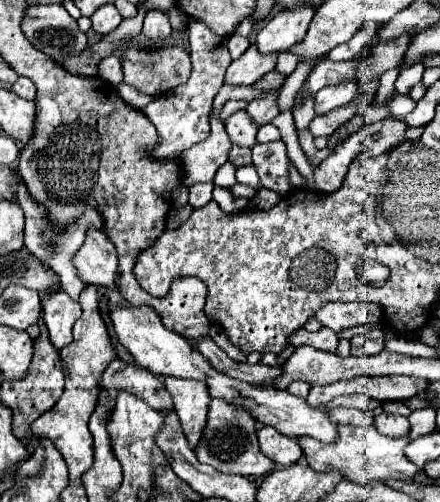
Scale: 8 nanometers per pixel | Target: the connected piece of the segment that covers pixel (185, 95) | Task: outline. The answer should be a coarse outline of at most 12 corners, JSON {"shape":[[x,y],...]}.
{"shape":[[189,23],[189,81],[143,109],[175,159],[209,137],[231,63],[225,39]]}

